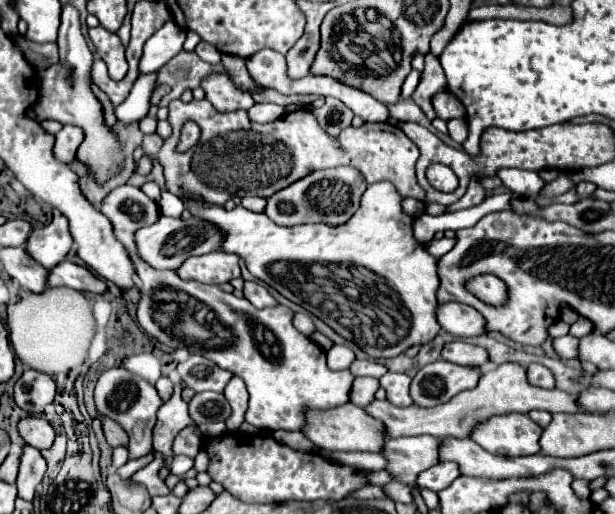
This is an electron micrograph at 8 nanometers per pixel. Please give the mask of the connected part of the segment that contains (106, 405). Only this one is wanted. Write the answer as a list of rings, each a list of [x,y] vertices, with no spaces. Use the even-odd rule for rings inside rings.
[[[114,367],[104,371],[98,377],[96,389],[94,389],[94,401],[96,409],[102,417],[110,417],[116,421],[130,437],[130,459],[138,459],[150,453],[152,449],[152,425],[156,423],[156,411],[162,405],[162,399],[158,397],[158,391],[148,381],[132,375],[124,367]]]

